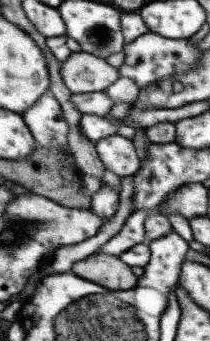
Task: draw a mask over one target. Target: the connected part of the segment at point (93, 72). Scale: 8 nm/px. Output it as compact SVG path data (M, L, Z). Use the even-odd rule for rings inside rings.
M80 50L72 52L68 59L61 63L60 78L70 93L103 91L120 78L118 69L110 67L105 59L94 56Z

